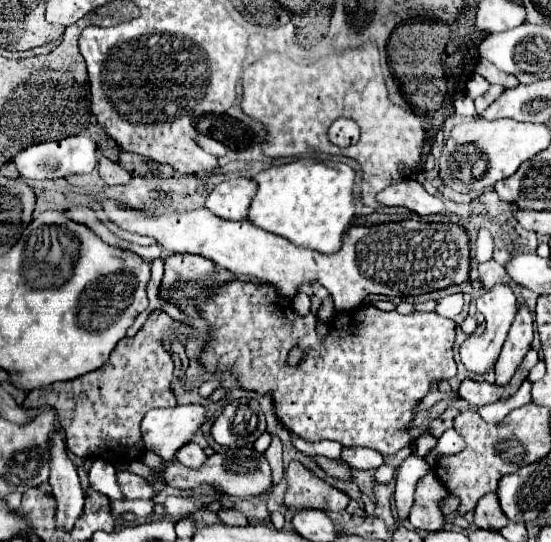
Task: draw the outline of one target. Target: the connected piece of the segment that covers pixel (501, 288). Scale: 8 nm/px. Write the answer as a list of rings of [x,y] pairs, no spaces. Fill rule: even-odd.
[[[498,283],[494,285],[492,289],[488,289],[486,293],[482,293],[478,299],[476,299],[476,305],[478,305],[478,311],[484,315],[486,319],[486,331],[482,335],[472,335],[468,337],[462,345],[460,345],[460,359],[464,363],[464,367],[468,371],[474,371],[474,373],[486,373],[498,359],[498,353],[504,345],[504,339],[506,339],[506,333],[514,321],[514,313],[518,309],[516,305],[516,295],[512,291],[510,285],[506,283]]]

